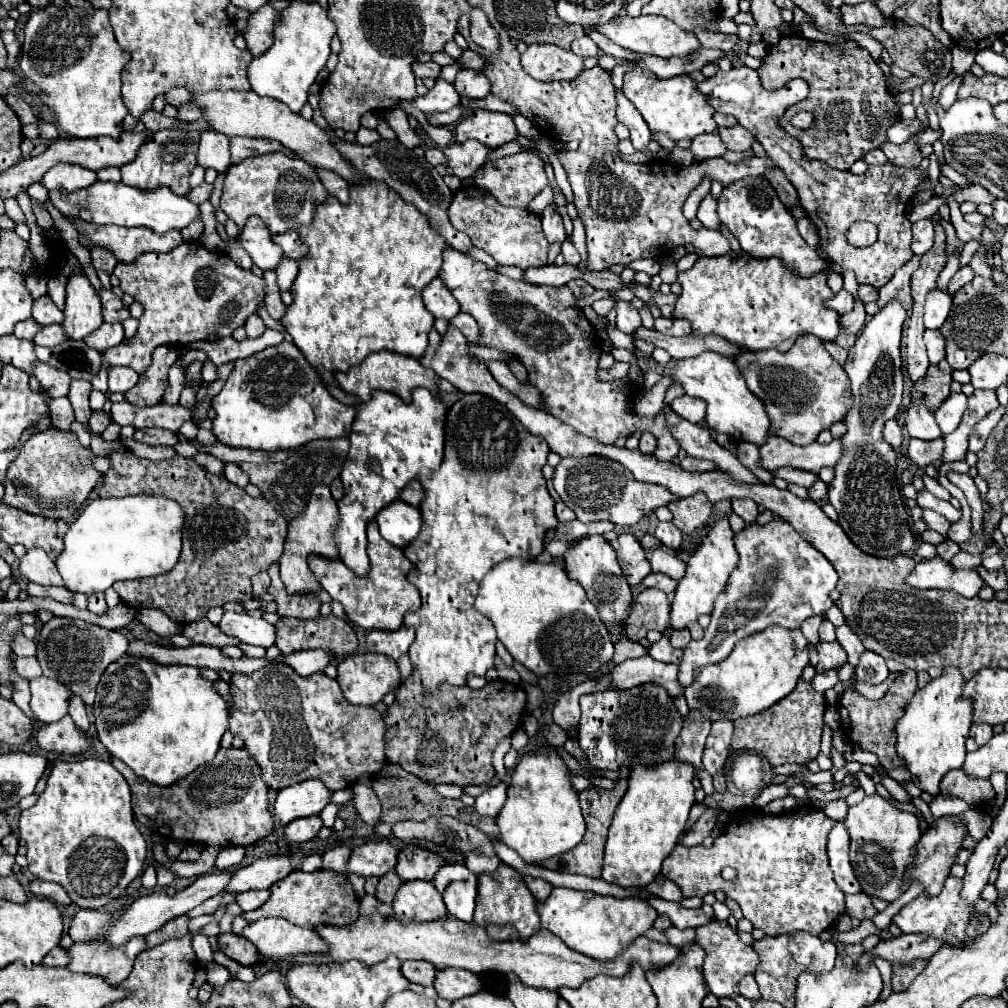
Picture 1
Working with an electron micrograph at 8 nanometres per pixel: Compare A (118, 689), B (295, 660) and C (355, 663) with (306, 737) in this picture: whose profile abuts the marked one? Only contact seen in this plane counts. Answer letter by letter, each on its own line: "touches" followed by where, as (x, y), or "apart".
A: touches (228, 717)
B: touches (295, 671)
C: touches (347, 699)

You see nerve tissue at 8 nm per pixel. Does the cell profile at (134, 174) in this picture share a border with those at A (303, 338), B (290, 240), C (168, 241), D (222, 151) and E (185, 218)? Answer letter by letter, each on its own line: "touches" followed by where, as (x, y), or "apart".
A: apart
B: apart
C: apart
D: touches (198, 148)
E: touches (152, 189)

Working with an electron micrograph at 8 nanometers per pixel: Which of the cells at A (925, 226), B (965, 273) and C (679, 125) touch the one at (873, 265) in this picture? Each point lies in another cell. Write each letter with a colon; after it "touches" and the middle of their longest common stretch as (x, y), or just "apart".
A: touches (910, 240)
B: apart
C: touches (705, 96)

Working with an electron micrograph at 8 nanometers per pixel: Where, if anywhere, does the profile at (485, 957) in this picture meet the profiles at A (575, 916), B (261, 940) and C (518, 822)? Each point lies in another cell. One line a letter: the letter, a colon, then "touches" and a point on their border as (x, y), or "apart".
A: touches (586, 954)
B: touches (322, 939)
C: apart

